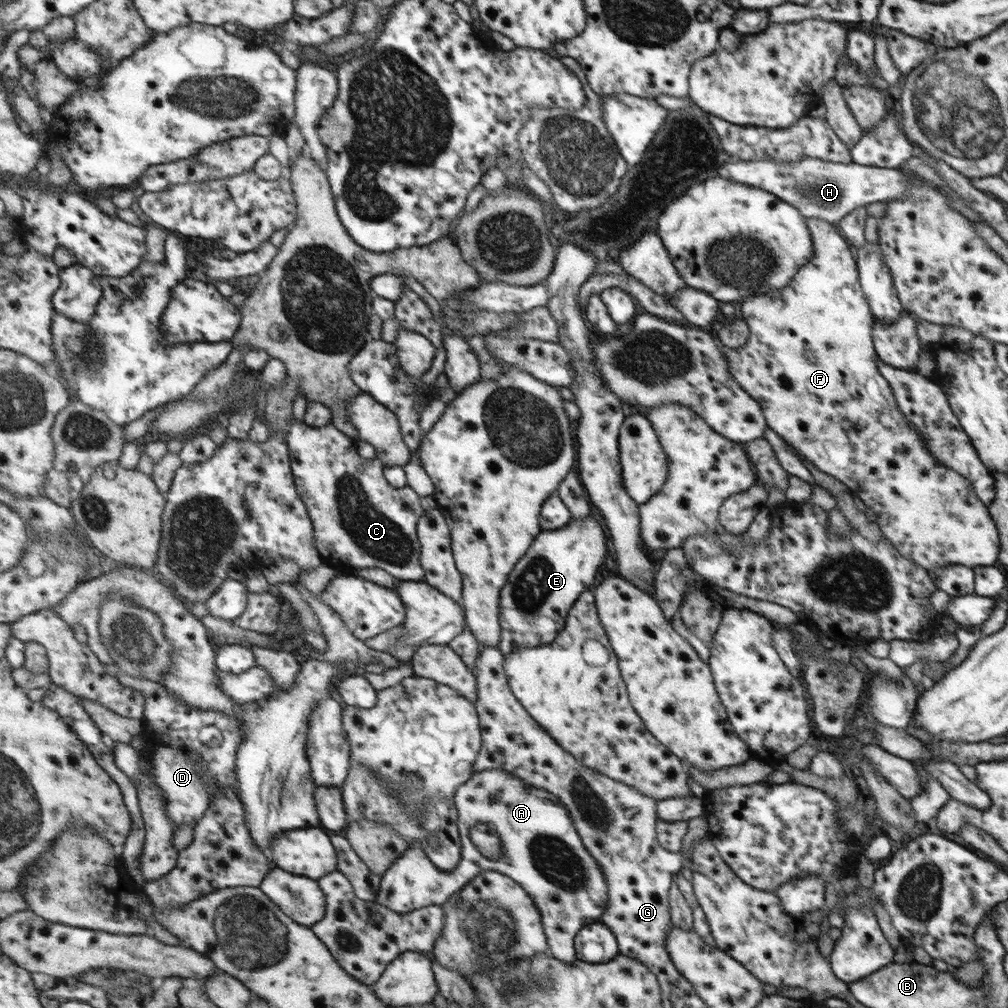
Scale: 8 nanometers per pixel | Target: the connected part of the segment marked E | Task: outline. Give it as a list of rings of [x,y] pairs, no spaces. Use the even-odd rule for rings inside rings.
[[[590,515],[582,520],[570,520],[558,530],[543,531],[537,537],[528,554],[516,564],[500,598],[502,639],[499,648],[505,655],[515,652],[518,648],[537,648],[553,642],[555,635],[563,628],[568,610],[577,600],[579,593],[591,586],[593,576],[603,562],[607,541],[601,526]]]

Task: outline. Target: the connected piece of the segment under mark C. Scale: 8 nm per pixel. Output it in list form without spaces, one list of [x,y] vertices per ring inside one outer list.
[[[293,417],[288,447],[292,460],[292,474],[301,500],[308,507],[317,536],[317,548],[325,564],[333,568],[381,568],[395,580],[423,581],[425,569],[422,564],[422,546],[418,538],[418,522],[424,515],[422,497],[408,484],[393,486],[384,474],[384,465],[376,458],[364,457],[357,441],[341,432],[334,424],[323,429]]]

